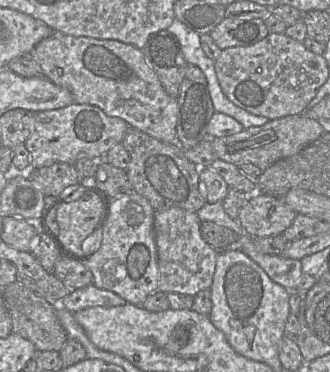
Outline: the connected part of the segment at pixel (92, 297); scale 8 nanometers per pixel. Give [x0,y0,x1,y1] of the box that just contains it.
[60,284,127,313]

